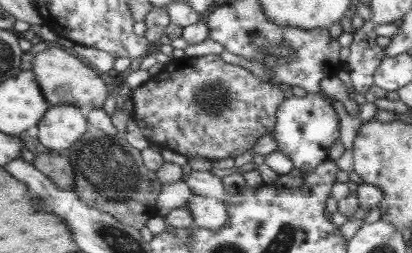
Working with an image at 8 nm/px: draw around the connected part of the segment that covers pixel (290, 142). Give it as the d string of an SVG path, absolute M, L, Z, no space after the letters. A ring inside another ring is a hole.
M319 92L317 94L306 93L301 98L293 96L285 101L285 108L281 108L281 120L277 120L277 128L273 130L273 139L280 145L278 151L285 154L294 165L295 169L299 169L301 172L312 171L313 168L320 167L320 164L328 157L328 152L331 146L335 143L335 140L340 138L340 122L337 112L331 104L331 100L326 96L321 96Z

